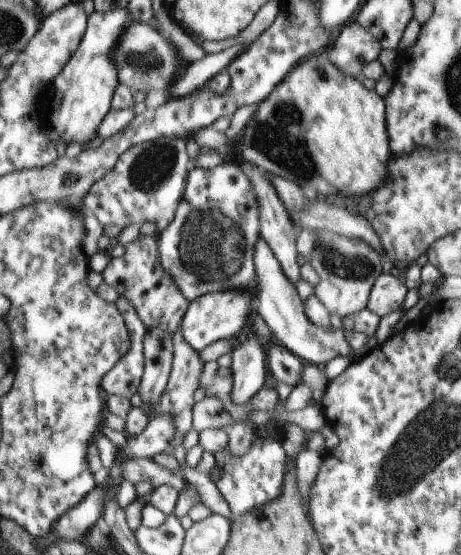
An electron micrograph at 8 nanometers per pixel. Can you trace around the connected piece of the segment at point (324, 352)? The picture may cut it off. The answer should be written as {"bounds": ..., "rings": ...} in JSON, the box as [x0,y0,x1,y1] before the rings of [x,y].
{"bounds":[254,237,355,367],"rings":[[[261,237],[256,247],[256,268],[260,274],[260,290],[254,298],[254,309],[270,328],[273,338],[298,355],[304,362],[323,367],[335,357],[354,360],[355,350],[347,341],[344,329],[315,325],[306,314],[294,283],[283,271],[277,255],[265,238]]]}

